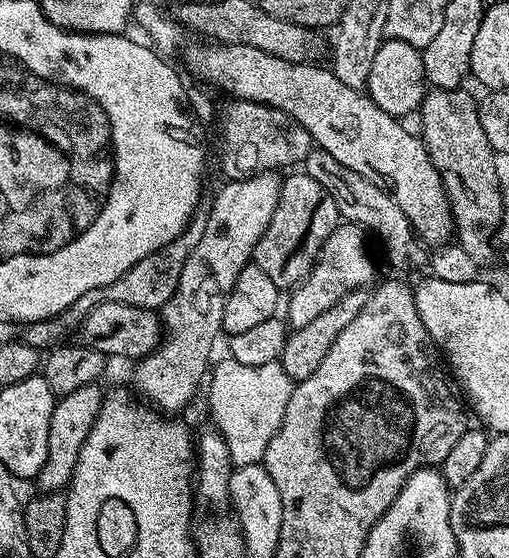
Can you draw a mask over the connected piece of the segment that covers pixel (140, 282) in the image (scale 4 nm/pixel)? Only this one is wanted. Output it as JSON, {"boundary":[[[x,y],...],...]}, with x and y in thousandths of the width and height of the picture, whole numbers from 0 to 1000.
{"boundary":[[[399,371],[385,375],[383,384],[375,387],[375,401],[363,414],[356,414],[356,421],[348,421],[348,428],[324,435],[324,443],[316,443],[301,457],[285,457],[285,464],[277,464],[277,471],[261,471],[261,478],[253,478],[253,486],[246,486],[246,493],[238,493],[238,500],[159,529],[159,536],[151,536],[151,543],[138,547],[122,565],[98,568],[86,575],[51,577],[47,590],[53,591],[41,597],[41,608],[67,625],[98,627],[130,606],[124,602],[130,600],[132,590],[145,591],[153,586],[167,572],[167,565],[175,565],[175,557],[183,557],[183,550],[191,550],[202,539],[253,543],[261,550],[285,550],[299,557],[318,556],[320,547],[332,543],[340,522],[348,522],[348,500],[356,500],[356,484],[363,480],[363,470],[387,444],[387,434],[395,430],[395,419],[403,416],[405,398],[407,375]]]}

